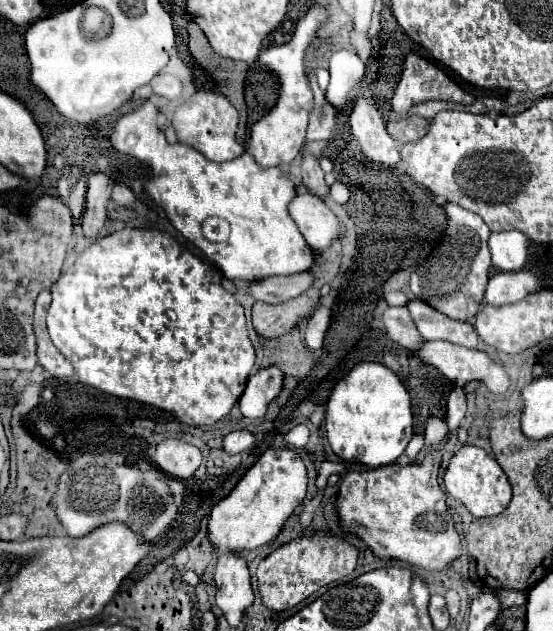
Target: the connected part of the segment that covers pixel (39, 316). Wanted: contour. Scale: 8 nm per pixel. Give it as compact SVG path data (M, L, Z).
M44 290L36 298L36 310L34 310L34 334L36 334L36 346L38 346L38 362L52 374L52 376L72 376L74 368L72 364L56 350L52 344L48 330L46 330L46 310L50 306L50 292Z

